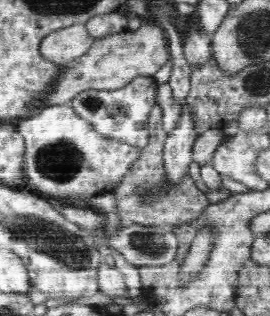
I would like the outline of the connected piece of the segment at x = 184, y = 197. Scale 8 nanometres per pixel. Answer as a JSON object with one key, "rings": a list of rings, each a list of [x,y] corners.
{"rings":[[[155,103],[149,113],[147,129],[149,142],[141,148],[141,155],[131,165],[129,171],[121,183],[114,188],[115,210],[121,216],[123,223],[141,224],[144,226],[160,226],[164,224],[170,227],[178,227],[179,224],[189,223],[191,219],[197,219],[201,211],[209,207],[207,195],[203,194],[189,175],[179,183],[168,183],[164,170],[164,145],[168,134],[162,127],[163,109]]]}

